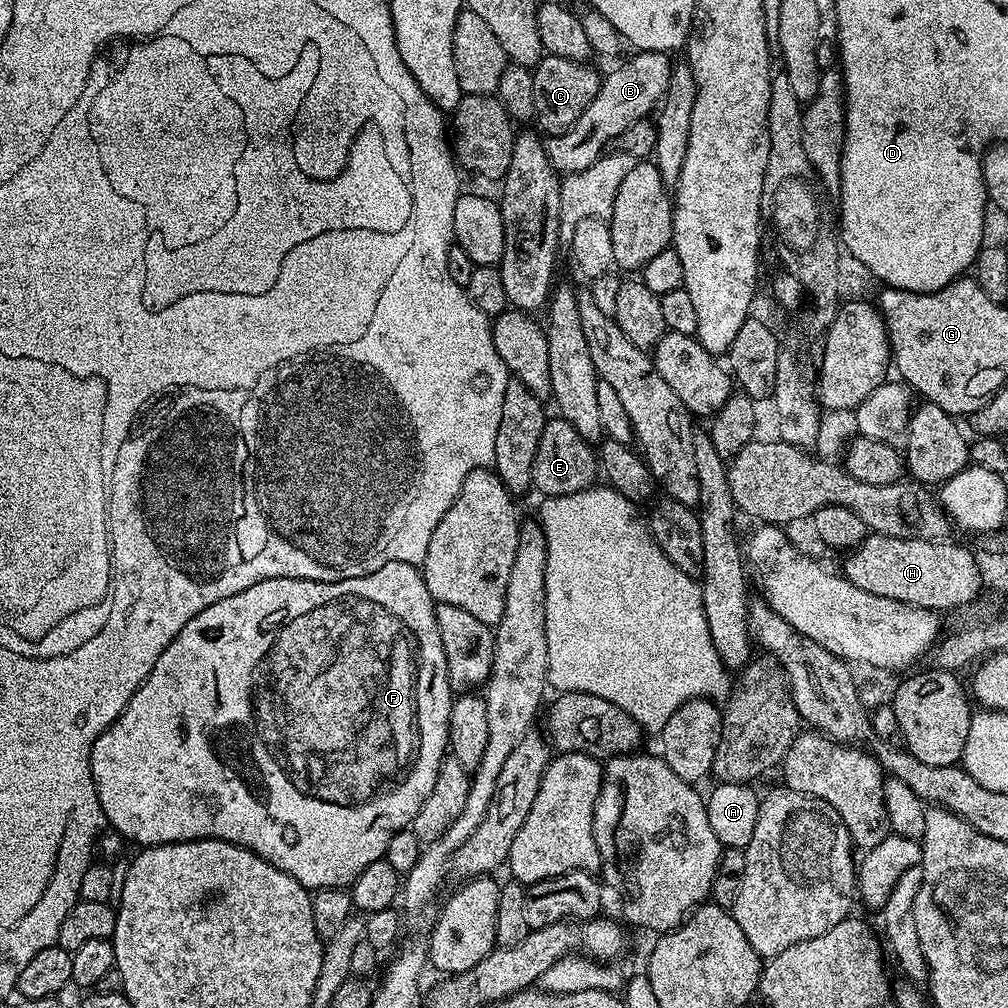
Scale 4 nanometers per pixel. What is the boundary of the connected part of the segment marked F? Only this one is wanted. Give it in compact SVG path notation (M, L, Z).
M386 562L382 570L374 570L374 574L362 578L346 578L338 582L318 582L317 580L303 580L302 578L270 578L234 594L230 598L222 598L222 602L214 602L214 606L206 606L162 650L162 658L154 662L154 670L142 682L140 689L133 694L130 702L122 710L122 714L103 732L94 742L90 754L90 770L94 778L94 786L98 794L98 802L104 811L104 819L107 827L113 833L119 833L125 841L140 844L136 846L151 846L153 844L177 844L187 840L225 840L231 844L237 844L239 848L250 850L258 854L270 866L290 874L303 888L319 890L321 888L347 889L370 866L370 862L378 862L384 859L386 846L390 846L390 838L394 838L396 832L405 831L411 825L413 818L418 814L422 802L430 798L430 790L434 790L434 778L438 778L440 763L446 758L448 746L448 723L450 722L450 710L454 699L452 681L448 678L446 670L446 654L442 650L442 638L438 638L438 622L436 621L437 603L432 599L430 590L426 590L424 573L417 565L406 562Z

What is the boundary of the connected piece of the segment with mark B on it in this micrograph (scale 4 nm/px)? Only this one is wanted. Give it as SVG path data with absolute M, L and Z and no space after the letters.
M637 51L628 64L620 64L609 76L605 75L600 81L598 94L594 94L594 102L582 110L578 122L570 126L560 136L547 137L546 147L550 162L556 167L557 173L569 174L586 170L592 163L599 159L602 153L626 130L626 126L634 126L634 122L645 119L649 115L648 111L655 109L664 98L667 84L670 82L673 61L667 52L641 52Z

